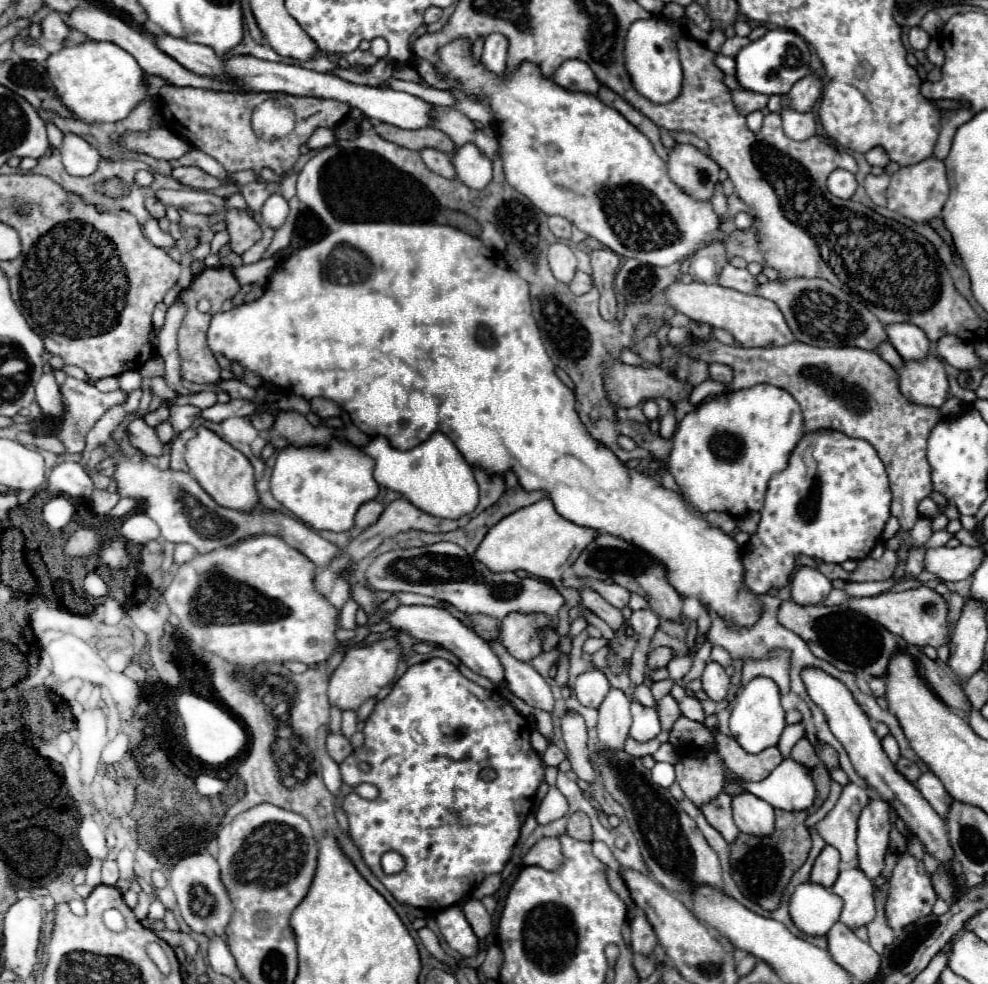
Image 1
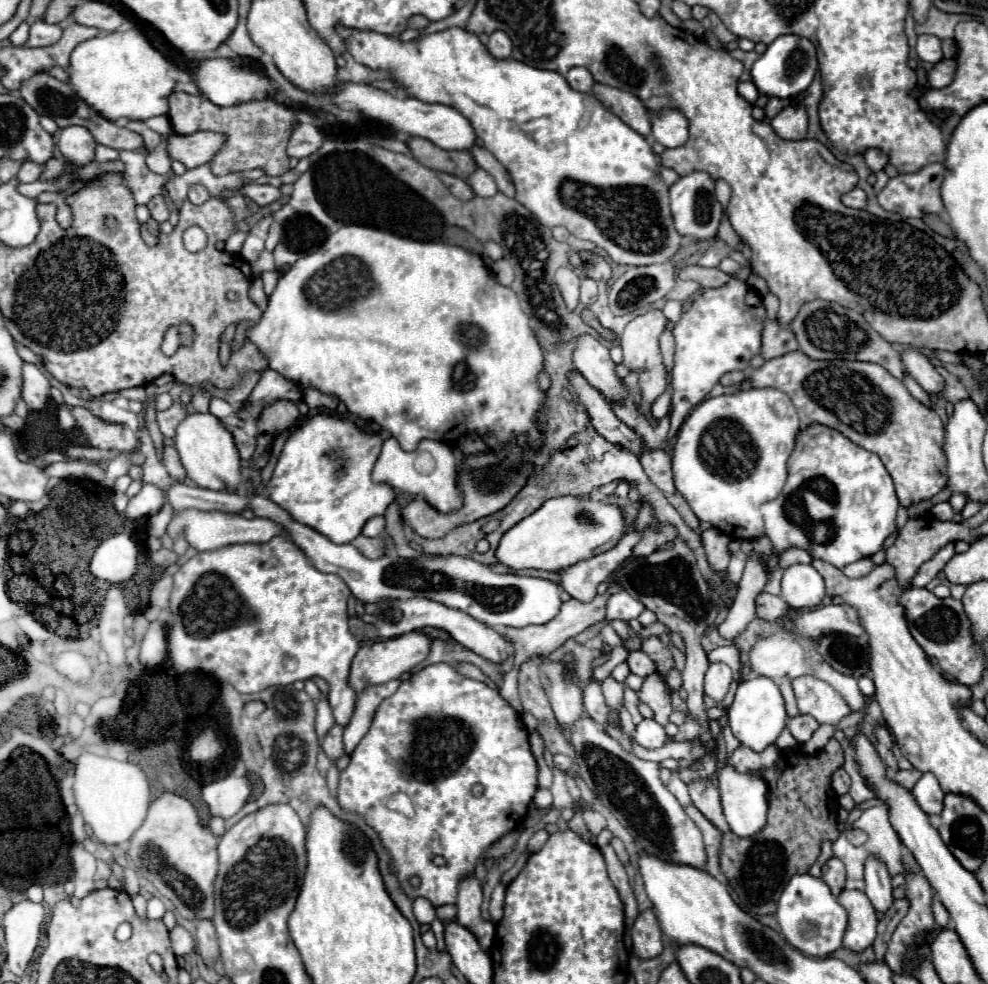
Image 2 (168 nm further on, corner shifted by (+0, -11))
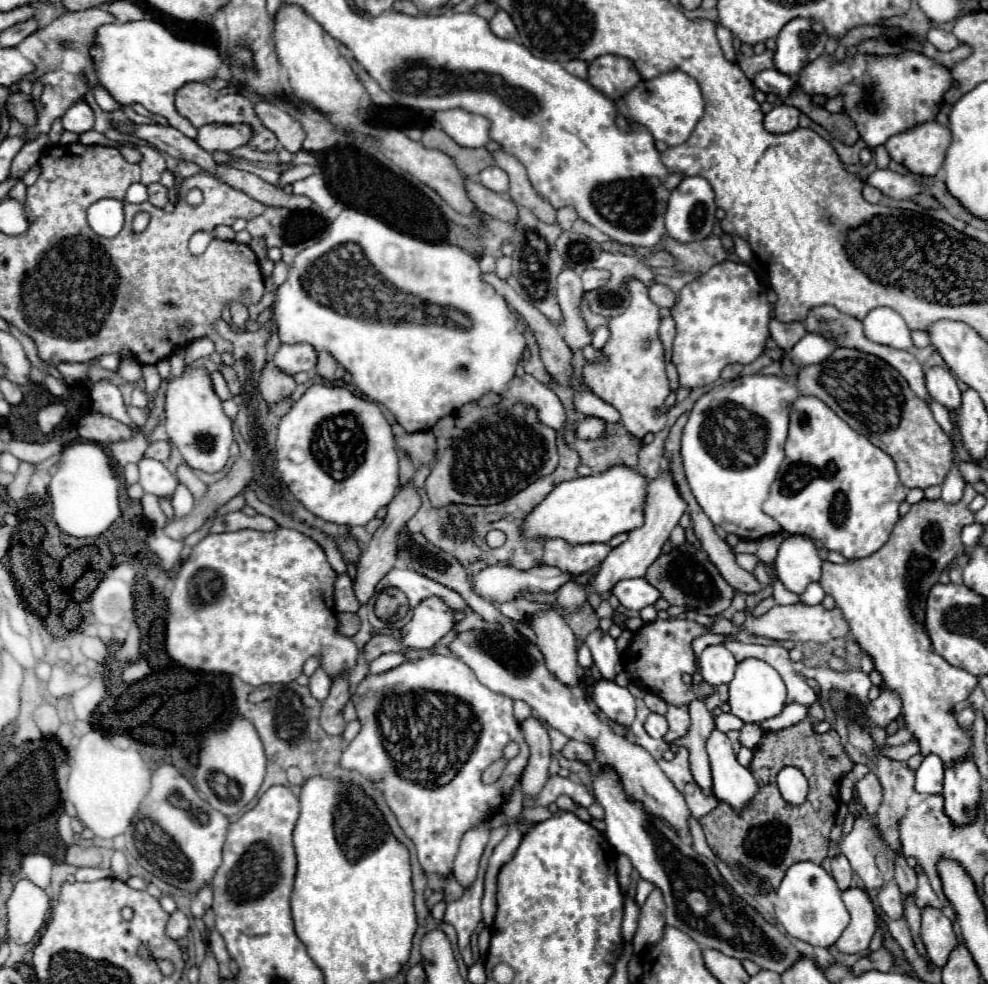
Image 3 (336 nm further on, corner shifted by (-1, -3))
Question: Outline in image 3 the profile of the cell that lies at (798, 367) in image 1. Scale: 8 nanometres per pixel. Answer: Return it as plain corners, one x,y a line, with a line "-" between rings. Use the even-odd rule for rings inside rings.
838,348
826,362
802,366
796,384
800,394
818,396
850,428
890,454
906,488
928,488
944,482
952,466
952,442
934,420
928,404
908,388
908,382
888,362
860,350

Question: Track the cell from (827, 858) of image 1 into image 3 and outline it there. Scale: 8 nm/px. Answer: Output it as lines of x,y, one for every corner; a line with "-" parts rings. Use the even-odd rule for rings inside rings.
840,854
840,856
832,858
832,876
834,876
834,880
836,880
836,884
838,884
840,890
850,888
850,882
852,882
852,868
850,868
846,856

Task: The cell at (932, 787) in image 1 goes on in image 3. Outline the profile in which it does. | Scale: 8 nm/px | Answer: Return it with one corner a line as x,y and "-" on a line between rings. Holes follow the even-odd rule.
936,754
924,756
924,762
916,770
916,792
942,794
942,782
944,782
944,764
940,756

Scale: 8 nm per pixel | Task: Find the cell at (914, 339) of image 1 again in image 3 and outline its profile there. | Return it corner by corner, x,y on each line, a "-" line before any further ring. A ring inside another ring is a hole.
944,366
940,368
928,368
926,370
926,388
930,396
942,404
946,410
958,410
960,408
960,390
956,384
956,378
952,372

